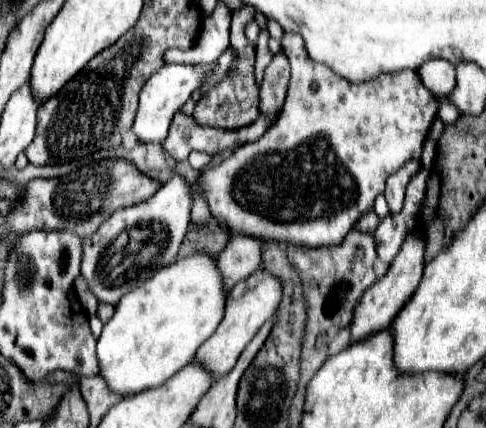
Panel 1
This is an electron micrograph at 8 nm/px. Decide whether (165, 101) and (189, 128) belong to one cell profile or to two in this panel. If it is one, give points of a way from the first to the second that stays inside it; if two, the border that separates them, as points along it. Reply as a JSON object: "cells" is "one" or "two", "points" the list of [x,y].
{"cells":"two","points":[[161,143],[168,137],[169,127],[172,123],[174,114],[176,112],[181,111],[187,114],[187,116],[192,116]]}

